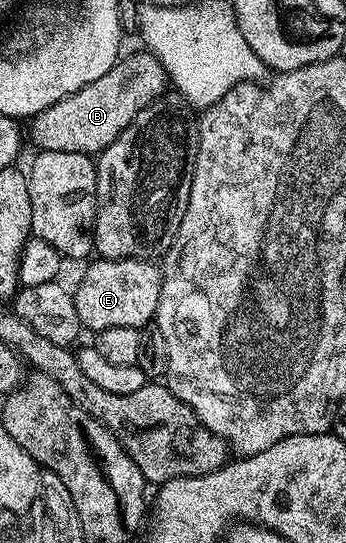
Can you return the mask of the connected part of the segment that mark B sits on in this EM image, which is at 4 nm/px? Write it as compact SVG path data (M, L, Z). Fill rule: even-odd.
M140 49L136 55L126 55L113 64L105 77L97 77L97 81L85 85L85 89L33 116L29 123L30 142L32 139L39 151L81 153L92 157L113 145L113 141L131 124L133 117L137 117L141 109L148 107L169 87L167 70L157 56L146 49Z

